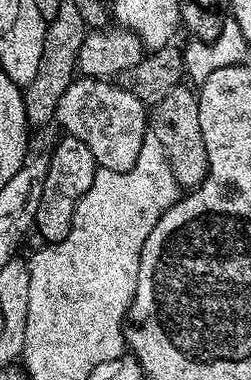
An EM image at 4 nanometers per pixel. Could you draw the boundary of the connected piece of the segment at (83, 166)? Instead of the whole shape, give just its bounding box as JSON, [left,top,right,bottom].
[34,134,98,246]

